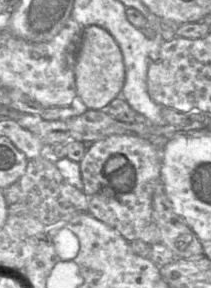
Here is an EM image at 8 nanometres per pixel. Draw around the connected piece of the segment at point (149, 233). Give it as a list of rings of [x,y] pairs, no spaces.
[[[111,135],[102,140],[93,142],[91,144],[87,144],[87,149],[83,159],[79,162],[80,173],[83,182],[83,193],[86,196],[88,206],[89,206],[89,214],[96,219],[100,220],[104,224],[109,227],[115,229],[117,232],[121,234],[121,236],[126,239],[128,242],[134,240],[141,240],[148,244],[149,246],[160,243],[160,232],[153,220],[152,217],[152,197],[154,190],[158,183],[161,183],[160,180],[160,172],[161,172],[161,151],[157,148],[157,146],[153,145],[151,140],[140,138],[137,136],[129,136],[129,135]]]

